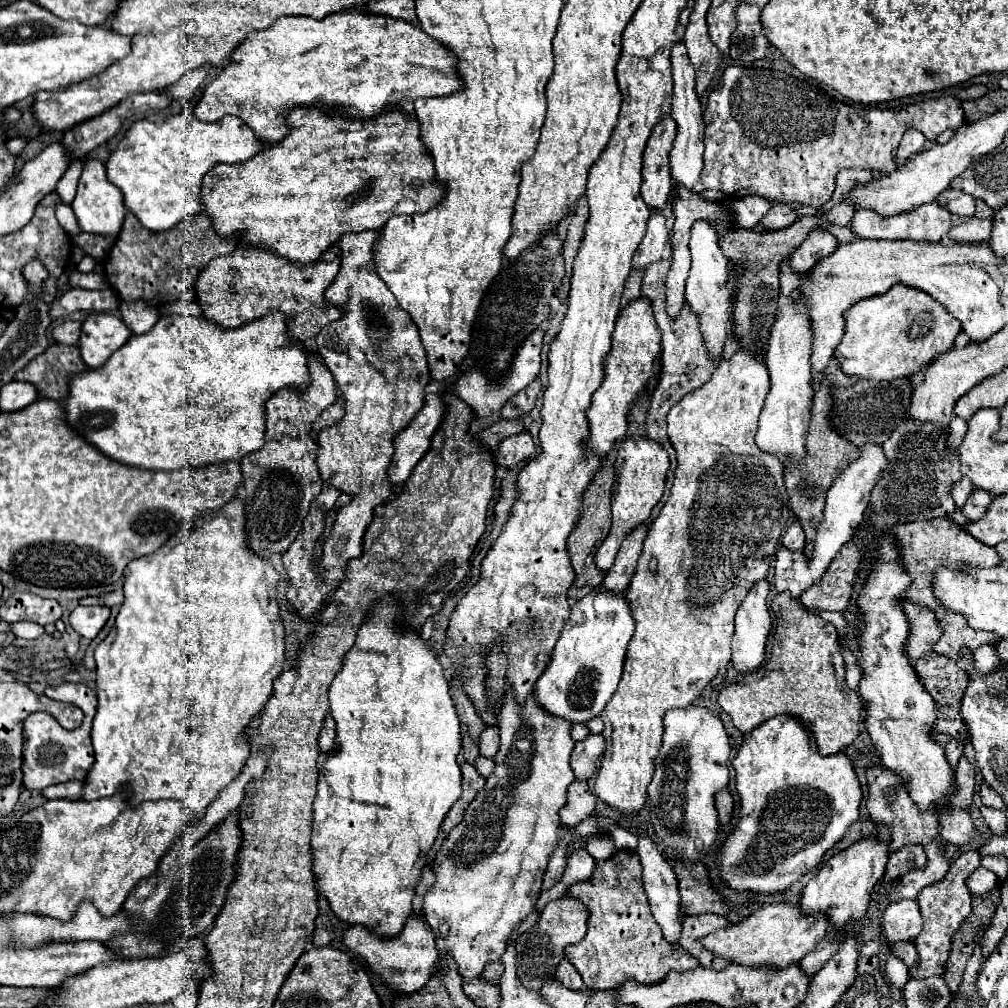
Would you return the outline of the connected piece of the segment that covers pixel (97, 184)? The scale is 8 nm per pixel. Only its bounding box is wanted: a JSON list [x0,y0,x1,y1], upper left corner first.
[71,159,125,237]

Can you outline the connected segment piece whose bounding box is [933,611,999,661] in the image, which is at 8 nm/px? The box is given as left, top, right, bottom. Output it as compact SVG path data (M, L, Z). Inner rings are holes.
M945 611L939 617L943 635L939 637L939 641L935 643L933 653L937 655L945 655L949 659L959 659L959 651L963 651L963 647L967 647L969 651L981 647L981 645L995 645L999 641L997 635L991 635L987 631L975 631L967 625L967 621L963 619L963 615L957 615L955 611Z

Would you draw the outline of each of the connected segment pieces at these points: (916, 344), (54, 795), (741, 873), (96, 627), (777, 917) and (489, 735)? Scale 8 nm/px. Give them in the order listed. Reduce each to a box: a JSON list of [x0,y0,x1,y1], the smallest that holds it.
[[833,285,962,381],[41,781,83,799],[717,715,863,893],[69,607,109,639],[701,903,827,969],[479,727,499,759]]

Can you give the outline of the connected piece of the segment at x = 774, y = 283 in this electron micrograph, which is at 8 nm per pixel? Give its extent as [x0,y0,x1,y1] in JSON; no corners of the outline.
[721,203,857,355]

